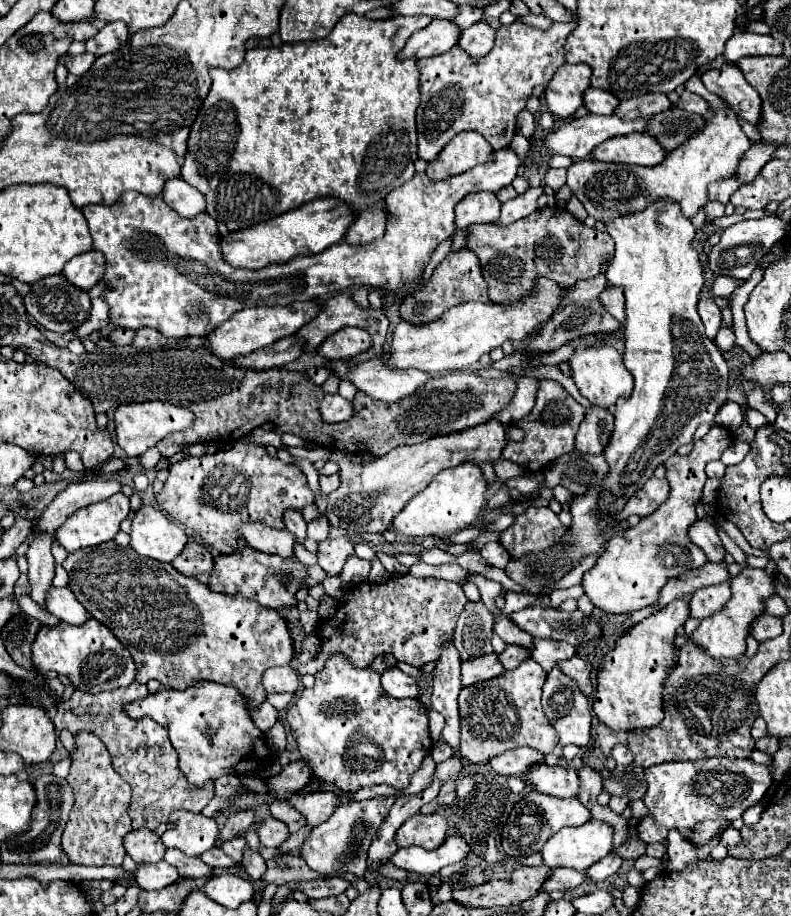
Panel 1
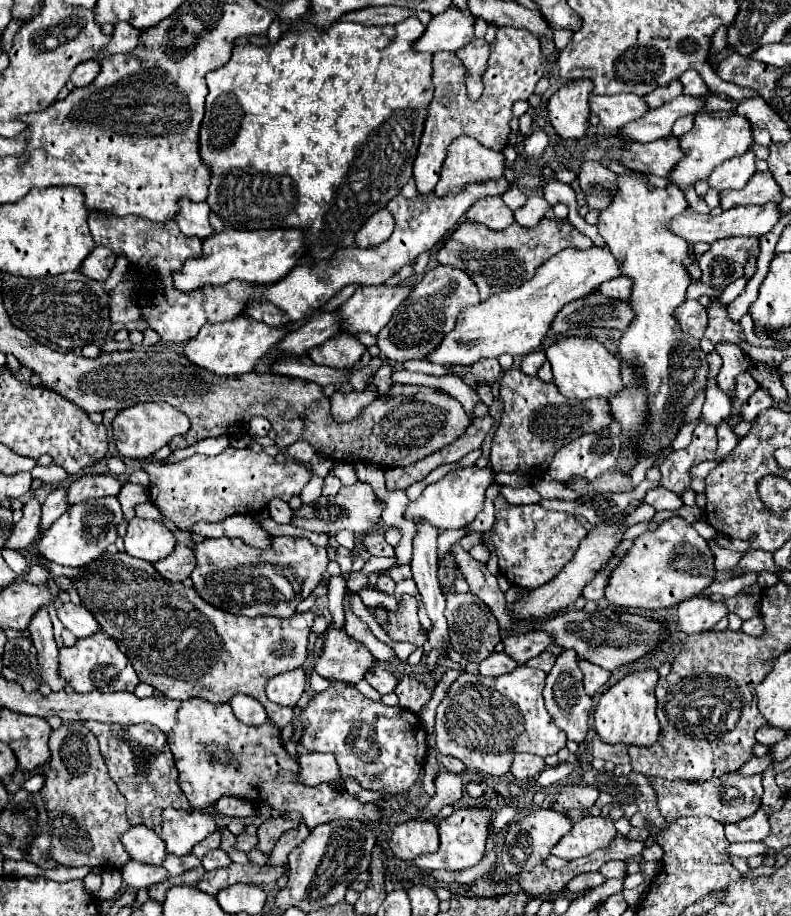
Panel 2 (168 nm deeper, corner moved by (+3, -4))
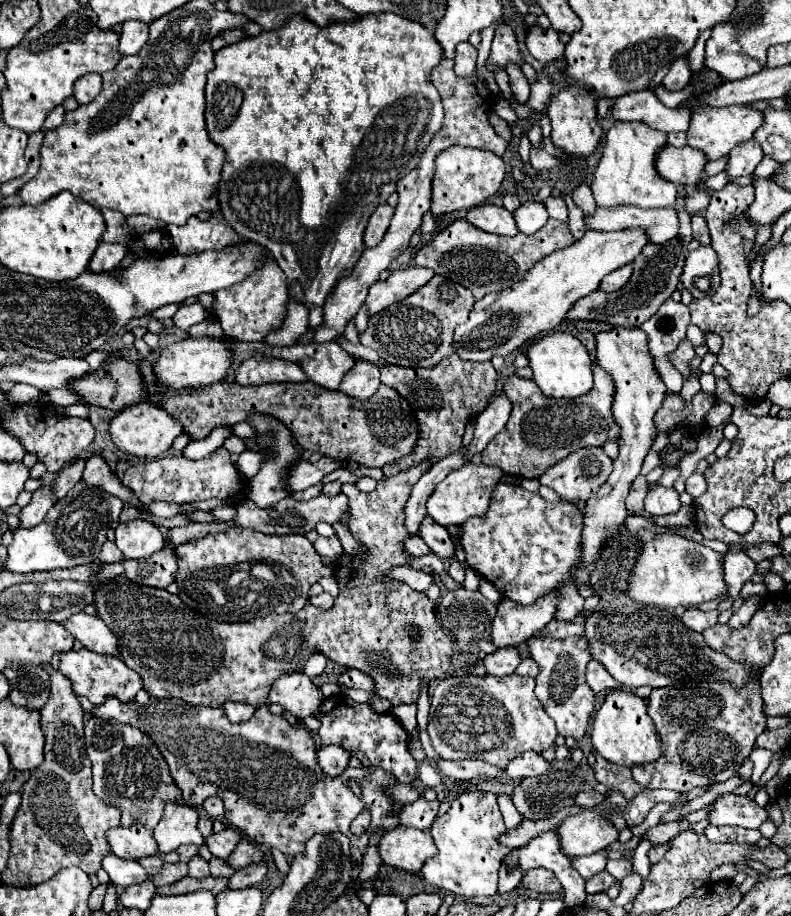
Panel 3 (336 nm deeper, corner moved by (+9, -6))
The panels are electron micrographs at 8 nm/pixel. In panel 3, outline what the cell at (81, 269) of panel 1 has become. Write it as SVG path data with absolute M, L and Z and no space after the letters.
M100 242L90 264L88 264L88 270L90 272L108 272L108 270L114 270L120 260L124 258L126 254L126 246L122 244L104 244Z

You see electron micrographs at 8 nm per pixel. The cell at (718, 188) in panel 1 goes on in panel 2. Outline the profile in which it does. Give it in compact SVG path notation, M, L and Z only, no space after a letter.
M748 150L746 154L742 156L736 156L736 158L730 158L726 160L722 166L718 166L710 178L708 178L708 184L718 188L720 192L726 190L726 188L744 188L746 182L750 180L750 176L756 174L756 160L754 160L754 152Z

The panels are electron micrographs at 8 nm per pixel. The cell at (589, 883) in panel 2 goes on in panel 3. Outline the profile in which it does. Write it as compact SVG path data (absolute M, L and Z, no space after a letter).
M604 870L604 872L598 872L598 874L592 876L590 880L586 880L586 892L588 892L588 894L606 892L614 882L616 882L616 878L610 876L606 870Z

